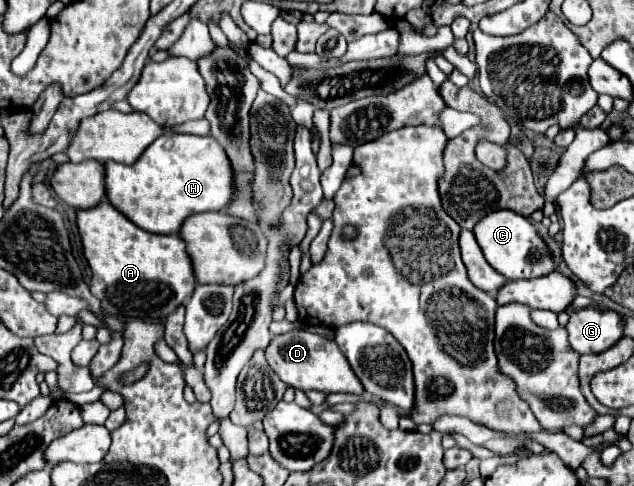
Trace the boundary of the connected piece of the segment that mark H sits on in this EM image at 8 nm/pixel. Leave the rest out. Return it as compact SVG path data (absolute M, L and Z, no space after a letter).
M165 131L133 165L107 161L109 201L135 225L159 233L179 233L183 221L195 213L227 209L235 199L235 177L225 149L213 137Z

